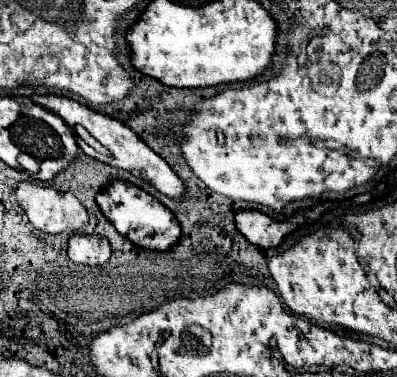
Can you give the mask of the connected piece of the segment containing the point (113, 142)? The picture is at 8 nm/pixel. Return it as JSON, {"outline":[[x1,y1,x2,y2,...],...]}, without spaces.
{"outline":[[33,95,33,101,37,101,39,105,43,105,45,109,57,113,69,127,75,127,75,125,83,125,91,137,101,143,101,147,105,149,103,153,101,151,95,151,93,147,89,147,81,137,77,137,77,145,83,149,85,155,101,161,101,163,107,163,111,167,117,167,117,169,123,169,123,171,129,171,131,175,135,175,137,179,143,179,147,181,149,185,153,185,159,193,171,197,171,199,181,199,185,195,185,183,177,177,177,173,167,165,167,161,163,157,159,157,151,147,147,147,139,135,135,135,129,127,125,127,121,121,117,119,111,119,103,113,97,113,73,99,67,99,67,97,57,97,57,95]]}

